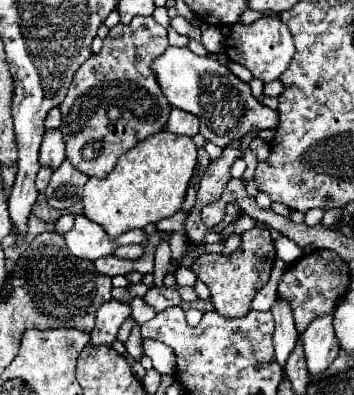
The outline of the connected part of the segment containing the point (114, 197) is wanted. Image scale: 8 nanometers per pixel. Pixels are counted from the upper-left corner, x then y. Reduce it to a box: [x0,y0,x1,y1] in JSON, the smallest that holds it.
[84,132,196,236]

